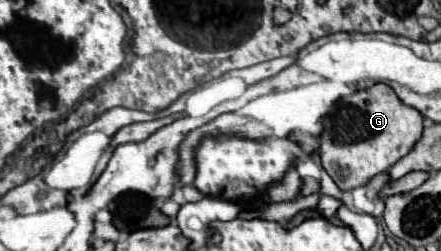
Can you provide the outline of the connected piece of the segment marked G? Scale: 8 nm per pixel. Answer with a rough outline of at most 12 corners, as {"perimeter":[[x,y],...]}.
{"perimeter":[[388,84],[324,118],[322,166],[364,186],[412,150],[422,114]]}

